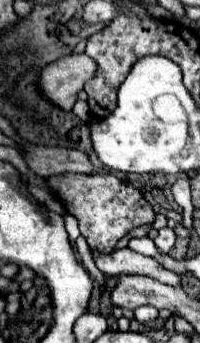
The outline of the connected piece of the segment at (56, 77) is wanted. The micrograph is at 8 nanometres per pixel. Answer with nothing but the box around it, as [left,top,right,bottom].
[39,53,97,111]

